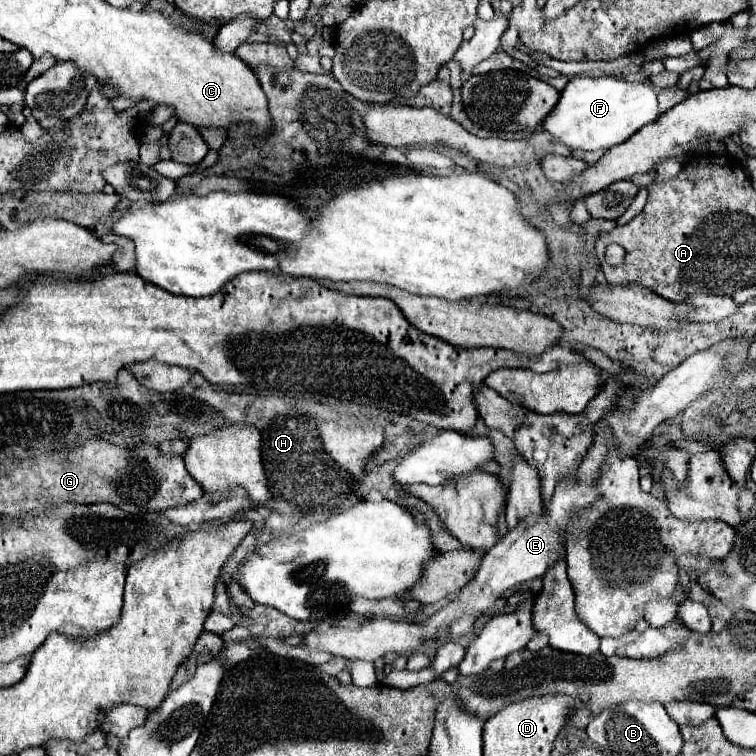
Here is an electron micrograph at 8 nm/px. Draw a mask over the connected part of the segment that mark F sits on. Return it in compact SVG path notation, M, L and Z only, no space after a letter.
M613 76L569 80L553 112L543 120L543 128L565 146L581 150L609 150L627 142L639 128L661 116L657 106L657 90L649 82L625 82Z

